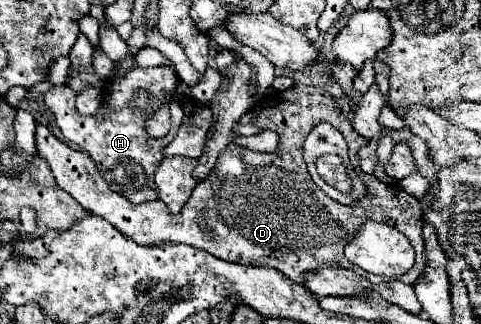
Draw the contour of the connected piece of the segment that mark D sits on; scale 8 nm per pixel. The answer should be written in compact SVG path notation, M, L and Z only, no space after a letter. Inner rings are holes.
M294 85L292 89L284 91L284 93L266 93L238 123L234 129L238 135L258 135L262 131L274 131L280 137L278 149L274 153L260 153L260 151L250 151L246 147L240 147L236 143L230 143L218 157L216 167L212 169L212 173L208 175L208 179L204 179L202 183L198 183L190 195L190 199L186 201L186 205L182 207L182 211L178 215L170 215L166 209L164 201L152 201L152 203L144 203L144 205L132 205L130 201L126 201L126 197L114 193L110 189L110 185L106 185L106 179L98 173L94 161L90 159L88 153L84 151L74 151L72 147L68 147L66 143L58 141L48 127L38 125L36 127L36 147L38 153L48 161L56 183L60 185L60 189L64 189L66 193L70 193L86 211L106 219L110 225L114 225L118 231L126 233L130 239L134 239L138 245L166 245L166 243L184 243L196 249L204 249L206 253L230 261L230 263L238 263L238 265L252 265L252 267L270 267L270 269L278 269L284 275L288 275L292 281L298 281L298 285L306 285L304 283L304 273L312 273L322 269L324 265L340 265L344 269L352 269L358 275L364 275L368 279L368 273L362 271L360 267L352 265L346 257L344 257L344 247L348 245L350 237L354 237L354 233L358 233L358 229L362 227L362 221L374 219L374 221L382 221L382 223L390 223L390 227L398 229L400 233L404 233L408 237L408 241L412 243L412 247L416 251L422 251L424 247L424 237L422 237L422 227L424 227L424 213L418 205L418 199L408 195L402 189L396 189L394 185L384 185L382 181L378 181L373 174L365 174L358 165L358 149L368 145L368 141L364 137L360 137L350 121L338 113L338 107L334 103L334 99L320 87L306 87L306 85ZM318 123L330 123L334 125L346 139L349 147L349 158L354 161L351 164L355 173L360 179L365 180L365 185L371 195L366 196L364 201L358 201L352 207L340 205L336 201L332 201L330 197L326 197L322 193L322 189L316 189L316 185L312 183L304 157L302 157L302 145L310 133L310 129L314 129L314 125Z

